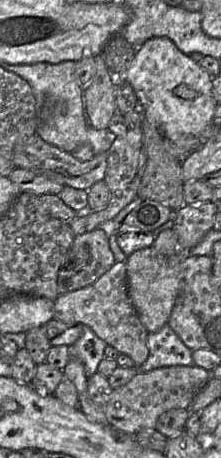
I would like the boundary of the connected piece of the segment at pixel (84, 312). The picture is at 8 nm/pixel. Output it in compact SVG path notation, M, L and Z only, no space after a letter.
M116 262L93 284L59 295L54 301L54 318L88 326L109 346L131 357L135 363L134 368L141 366L148 358L146 338L149 332L128 297L125 262Z

